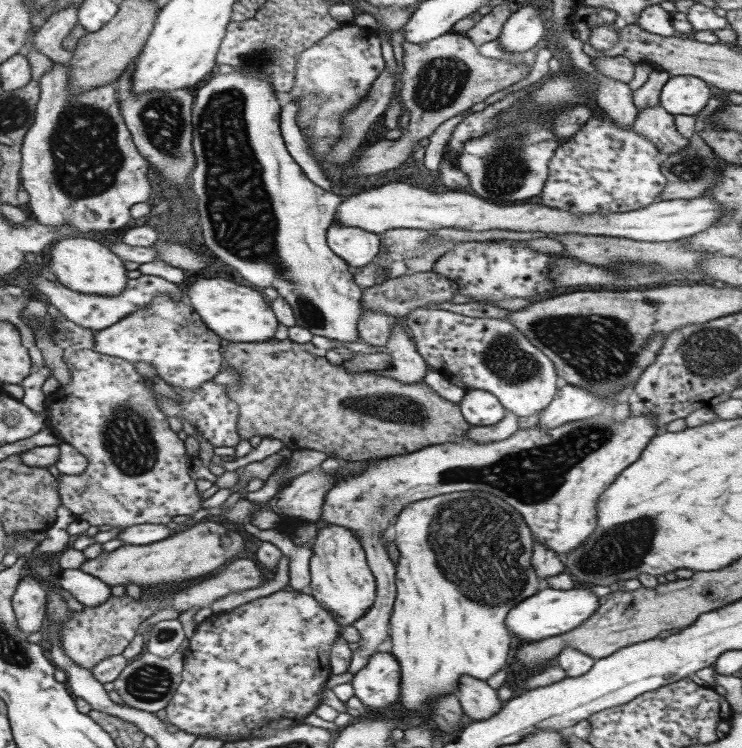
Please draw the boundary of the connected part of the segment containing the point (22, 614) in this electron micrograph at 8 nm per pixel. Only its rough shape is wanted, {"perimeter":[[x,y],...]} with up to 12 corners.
{"perimeter":[[25,576],[12,595],[16,624],[34,634],[46,621],[47,593]]}

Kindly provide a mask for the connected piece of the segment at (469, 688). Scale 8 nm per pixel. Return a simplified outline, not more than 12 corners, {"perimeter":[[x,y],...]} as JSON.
{"perimeter":[[460,676],[455,695],[470,721],[505,705],[486,681]]}

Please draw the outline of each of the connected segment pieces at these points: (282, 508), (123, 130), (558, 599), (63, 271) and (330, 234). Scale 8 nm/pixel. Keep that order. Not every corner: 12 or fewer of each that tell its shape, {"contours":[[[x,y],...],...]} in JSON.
{"contours":[[[316,467],[264,505],[278,516],[317,522],[335,476]],[[38,78],[26,208],[84,233],[130,222],[149,162],[116,85]],[[544,586],[506,617],[522,640],[564,634],[598,610],[590,588]],[[55,241],[47,265],[80,294],[118,296],[128,268],[110,248]],[[332,222],[328,246],[355,270],[376,259],[381,236]]]}

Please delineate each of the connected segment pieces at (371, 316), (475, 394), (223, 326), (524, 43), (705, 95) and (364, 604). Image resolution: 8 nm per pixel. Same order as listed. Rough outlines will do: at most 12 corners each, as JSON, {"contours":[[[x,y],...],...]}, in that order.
{"contours":[[[363,311],[360,341],[386,350],[399,319],[382,311]],[[468,391],[458,406],[472,427],[507,412],[496,396]],[[222,278],[189,304],[222,341],[262,343],[279,320],[259,290]],[[522,6],[498,35],[504,52],[522,54],[542,40],[542,9]],[[671,76],[659,104],[674,114],[697,115],[711,98],[708,83]],[[350,529],[318,530],[312,596],[344,628],[364,617],[376,581]]]}

